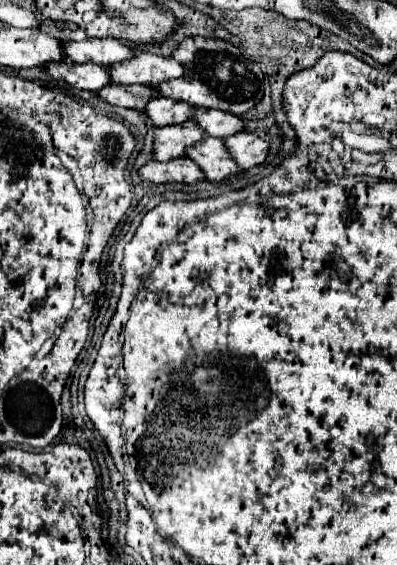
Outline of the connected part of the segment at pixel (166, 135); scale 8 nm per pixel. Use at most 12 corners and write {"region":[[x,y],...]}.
{"region":[[194,121],[156,127],[154,159],[186,157],[206,131]]}

